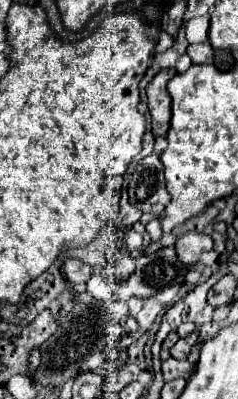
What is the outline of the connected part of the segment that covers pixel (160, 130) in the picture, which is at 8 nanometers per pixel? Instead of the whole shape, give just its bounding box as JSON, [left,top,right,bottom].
[147,68,177,136]

